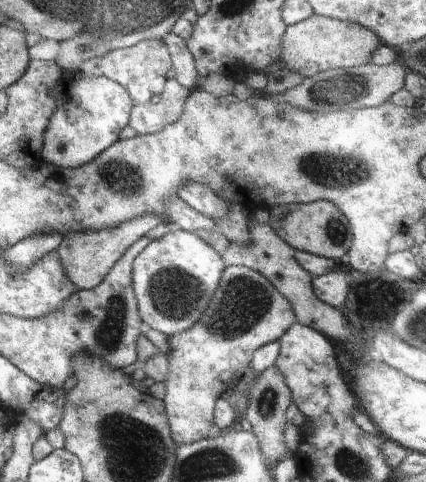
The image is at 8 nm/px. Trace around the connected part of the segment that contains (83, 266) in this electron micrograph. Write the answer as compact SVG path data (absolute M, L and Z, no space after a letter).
M146 214L146 216L140 216L138 220L120 224L118 228L112 228L110 232L86 232L82 236L64 236L58 248L58 256L60 256L66 277L75 288L91 290L94 284L104 279L108 270L112 268L112 264L126 252L126 248L130 248L136 240L140 240L146 232L150 232L158 224L160 224L160 218Z

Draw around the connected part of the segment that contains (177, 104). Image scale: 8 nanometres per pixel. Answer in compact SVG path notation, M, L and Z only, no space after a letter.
M167 79L158 104L134 105L129 115L129 126L138 134L161 132L182 114L190 90L175 79Z

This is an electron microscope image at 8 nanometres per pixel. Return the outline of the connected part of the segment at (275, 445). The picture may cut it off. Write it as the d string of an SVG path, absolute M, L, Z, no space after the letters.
M275 364L260 373L256 384L250 388L250 404L246 408L246 420L252 424L252 430L262 448L263 458L266 458L266 466L274 466L286 454L286 444L284 444L282 432L284 432L284 424L286 424L284 412L292 402L290 392L285 384L284 376Z

